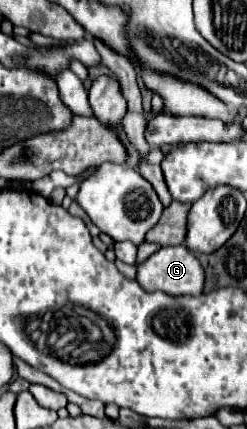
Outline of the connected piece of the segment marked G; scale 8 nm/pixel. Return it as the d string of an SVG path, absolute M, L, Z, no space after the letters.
M185 244L181 246L163 246L155 254L151 254L143 264L137 266L137 282L147 290L147 292L169 292L171 296L199 296L203 292L203 268L199 260L189 252Z

